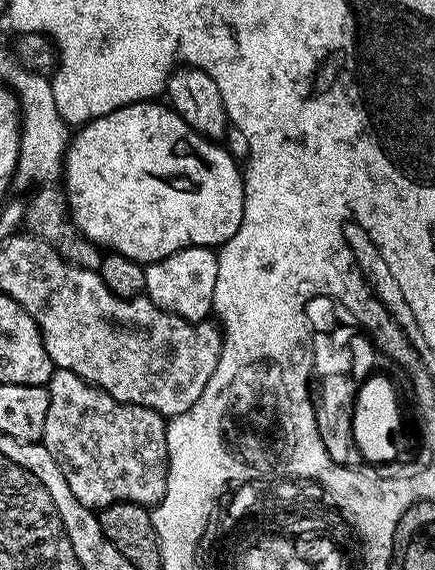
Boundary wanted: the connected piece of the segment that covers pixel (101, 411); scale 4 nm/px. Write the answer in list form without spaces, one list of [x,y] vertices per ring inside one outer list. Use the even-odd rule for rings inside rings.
[[[56,369],[46,386],[50,395],[50,408],[46,410],[46,427],[42,443],[46,451],[60,464],[74,499],[87,509],[99,511],[119,501],[154,507],[164,498],[168,478],[168,450],[170,438],[166,419],[158,411],[141,405],[122,403],[106,391],[84,381],[74,371]]]

